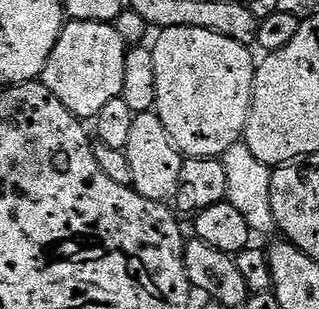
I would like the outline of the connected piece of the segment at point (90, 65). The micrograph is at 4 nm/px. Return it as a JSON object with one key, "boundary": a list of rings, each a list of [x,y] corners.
{"boundary":[[[69,20],[58,35],[58,43],[54,43],[54,51],[50,51],[42,84],[58,95],[62,107],[69,109],[75,117],[95,119],[110,99],[120,96],[125,52],[124,40],[118,35],[115,24]]]}

